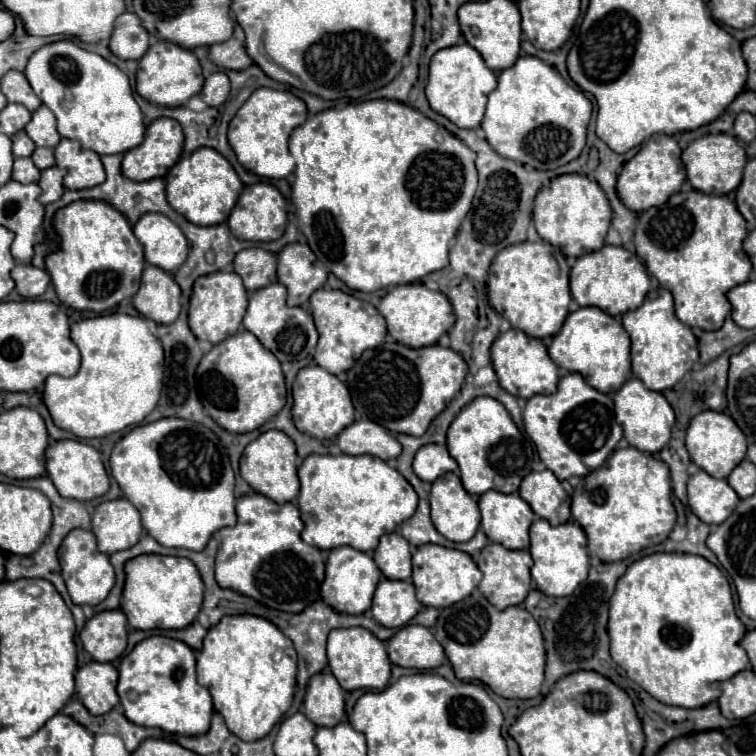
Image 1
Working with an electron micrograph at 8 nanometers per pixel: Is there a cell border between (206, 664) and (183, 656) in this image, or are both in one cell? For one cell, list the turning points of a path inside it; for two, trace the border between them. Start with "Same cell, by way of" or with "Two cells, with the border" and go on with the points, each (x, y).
Two cells, with the border (196, 652), (196, 678), (197, 681), (201, 685), (203, 685), (203, 687), (206, 687), (209, 690), (209, 693), (212, 697), (214, 712)

